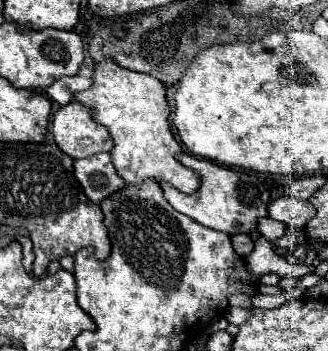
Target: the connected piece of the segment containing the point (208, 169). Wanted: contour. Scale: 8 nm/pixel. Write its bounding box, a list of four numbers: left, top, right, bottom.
[160,153,270,235]

